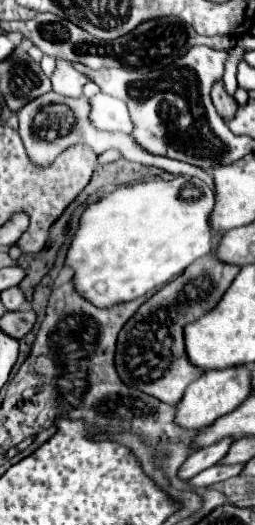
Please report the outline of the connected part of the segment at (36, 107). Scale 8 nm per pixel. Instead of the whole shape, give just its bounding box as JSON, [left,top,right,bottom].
[18,91,214,189]

